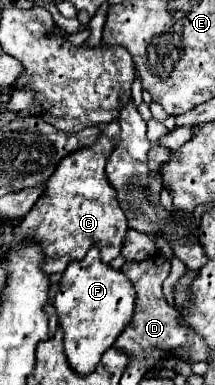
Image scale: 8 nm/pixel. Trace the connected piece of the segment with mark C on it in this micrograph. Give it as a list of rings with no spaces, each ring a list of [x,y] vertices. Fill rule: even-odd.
[[[100,136],[98,144],[66,156],[46,182],[46,192],[20,220],[20,238],[36,242],[44,250],[46,260],[42,262],[42,270],[46,274],[62,272],[68,262],[82,260],[92,246],[100,250],[102,262],[106,264],[120,254],[128,226],[126,216],[116,202],[116,192],[104,172],[106,156],[110,156],[112,150],[112,142],[106,136]]]

